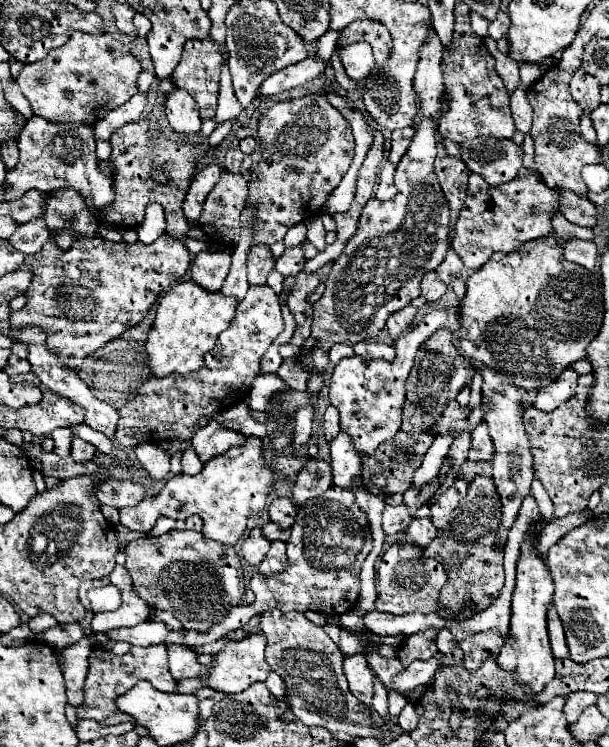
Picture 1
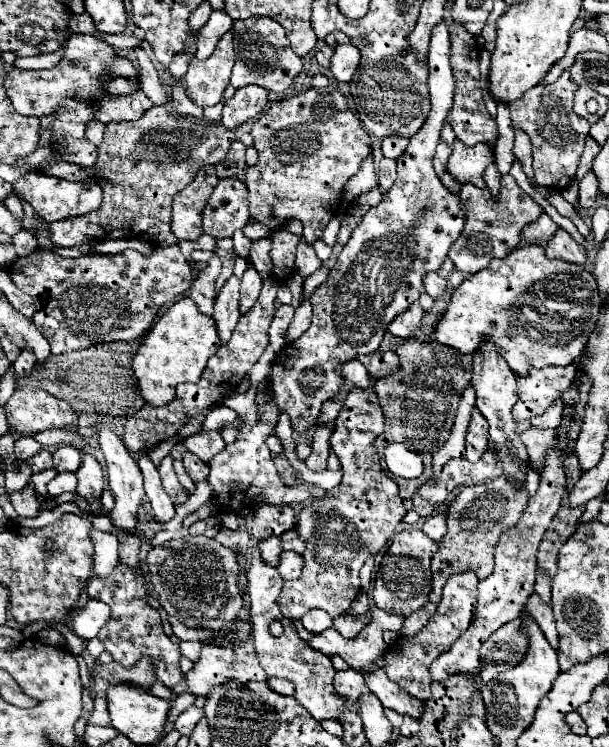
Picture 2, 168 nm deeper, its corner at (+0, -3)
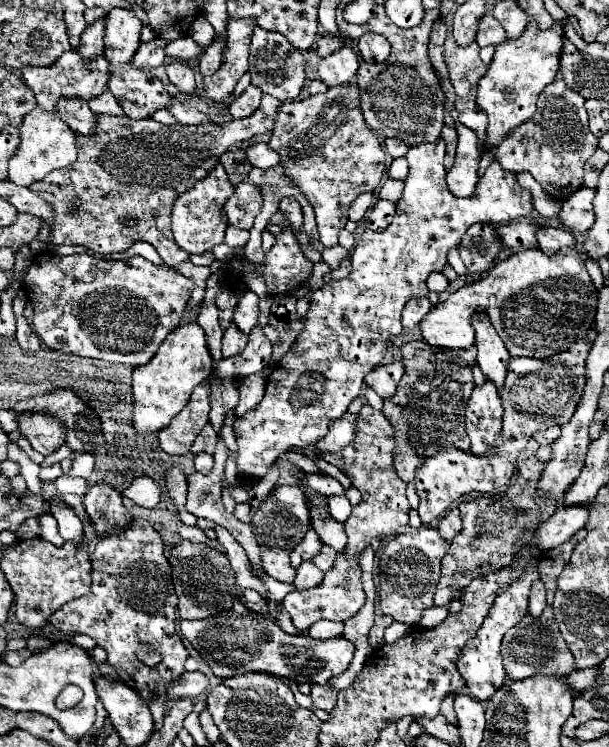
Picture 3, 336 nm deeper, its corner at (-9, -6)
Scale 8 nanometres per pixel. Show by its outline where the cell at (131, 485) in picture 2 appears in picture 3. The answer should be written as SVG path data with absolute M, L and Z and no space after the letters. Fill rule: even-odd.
M135 518L129 528L105 532L93 554L91 592L71 600L59 608L49 622L63 634L87 634L107 650L107 662L127 672L139 688L139 694L149 700L155 718L155 730L161 728L167 708L167 688L185 672L183 664L189 658L175 630L177 594L171 582L171 566L163 554L163 540L157 530L143 518ZM141 646L151 646L161 654L157 666L145 666L137 658ZM155 690L155 696L151 694Z

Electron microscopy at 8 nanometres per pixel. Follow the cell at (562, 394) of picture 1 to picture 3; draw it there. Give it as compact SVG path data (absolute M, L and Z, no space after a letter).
M551 426L549 430L545 430L543 434L539 434L539 432L535 432L533 434L533 438L539 442L539 444L551 444L553 440L557 440L557 436L561 434L561 428L559 426Z

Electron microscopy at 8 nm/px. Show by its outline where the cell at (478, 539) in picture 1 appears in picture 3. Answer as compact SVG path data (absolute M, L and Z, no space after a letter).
M527 458L517 470L515 484L509 486L505 492L493 496L479 496L475 500L459 504L463 530L453 538L449 552L441 562L441 580L435 590L437 606L445 606L447 602L451 602L459 588L469 584L469 580L473 580L475 576L485 576L489 572L509 566L509 556L513 554L513 540L521 536L521 528L525 528L525 524L539 524L541 520L545 520L549 514L547 510L555 512L553 504L545 504L543 512L537 504L535 488L537 480L541 478L541 472L543 464L537 464L535 458Z

